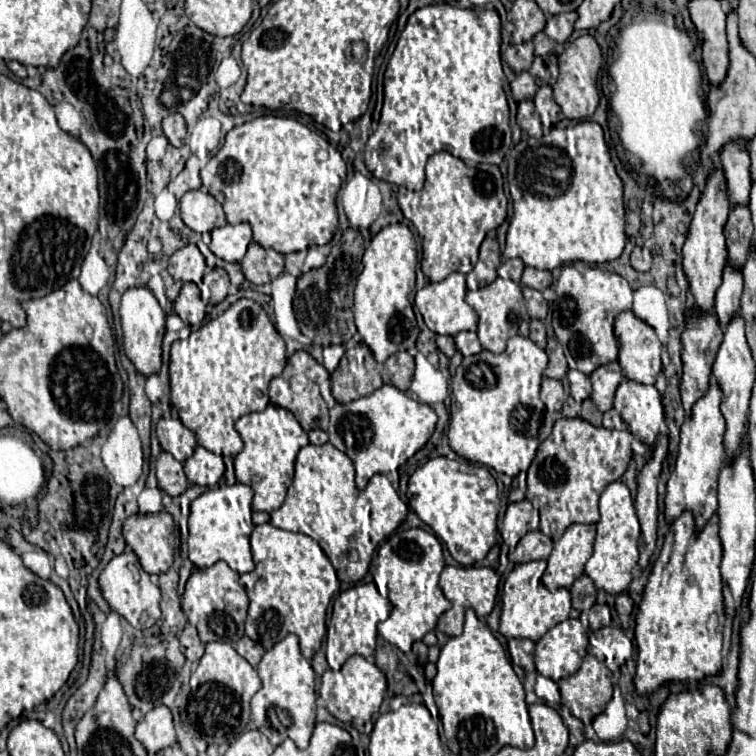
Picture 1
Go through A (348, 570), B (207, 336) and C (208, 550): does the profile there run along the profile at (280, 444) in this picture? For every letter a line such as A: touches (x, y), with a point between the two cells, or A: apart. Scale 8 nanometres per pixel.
A: touches (292, 478)
B: touches (239, 433)
C: touches (253, 492)

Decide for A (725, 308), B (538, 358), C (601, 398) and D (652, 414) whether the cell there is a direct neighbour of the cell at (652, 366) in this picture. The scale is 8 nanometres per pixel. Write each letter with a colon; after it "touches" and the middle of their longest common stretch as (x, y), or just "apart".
A: apart
B: apart
C: touches (621, 369)
D: touches (639, 381)

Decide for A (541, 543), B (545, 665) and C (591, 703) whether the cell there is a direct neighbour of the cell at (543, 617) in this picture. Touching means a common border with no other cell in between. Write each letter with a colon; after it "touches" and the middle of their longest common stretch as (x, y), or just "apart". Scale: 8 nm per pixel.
A: touches (531, 561)
B: touches (553, 627)
C: apart

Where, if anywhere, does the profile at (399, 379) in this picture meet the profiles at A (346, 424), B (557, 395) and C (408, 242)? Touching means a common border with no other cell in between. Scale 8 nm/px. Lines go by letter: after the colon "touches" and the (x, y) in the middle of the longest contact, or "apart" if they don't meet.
A: touches (373, 391)
B: apart
C: touches (374, 356)

